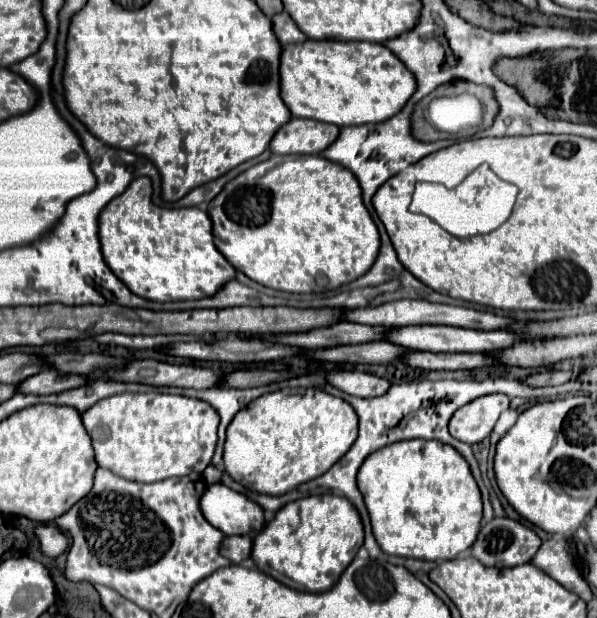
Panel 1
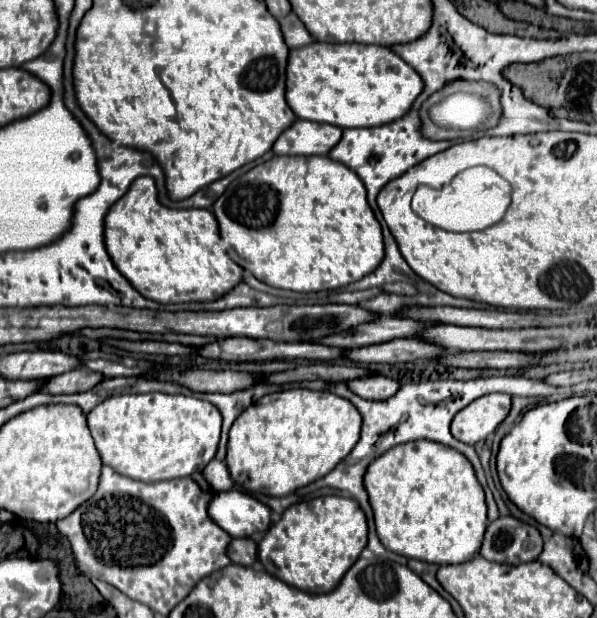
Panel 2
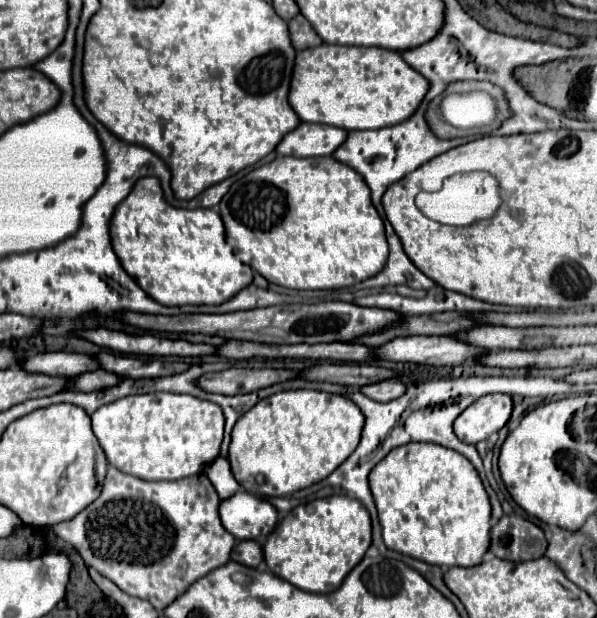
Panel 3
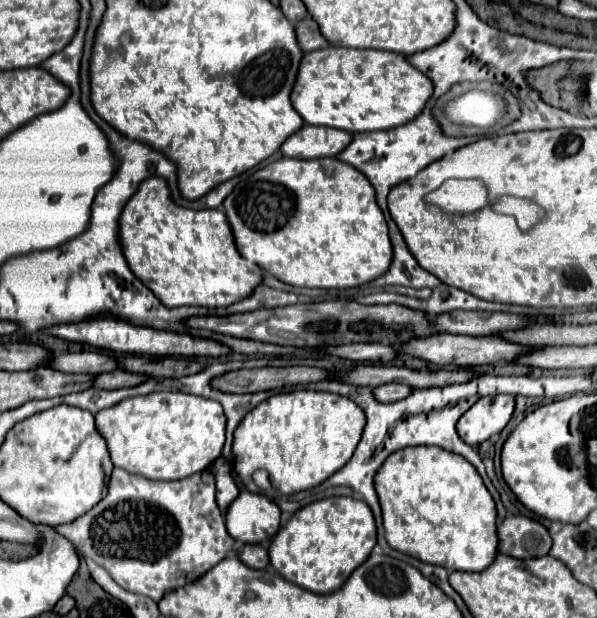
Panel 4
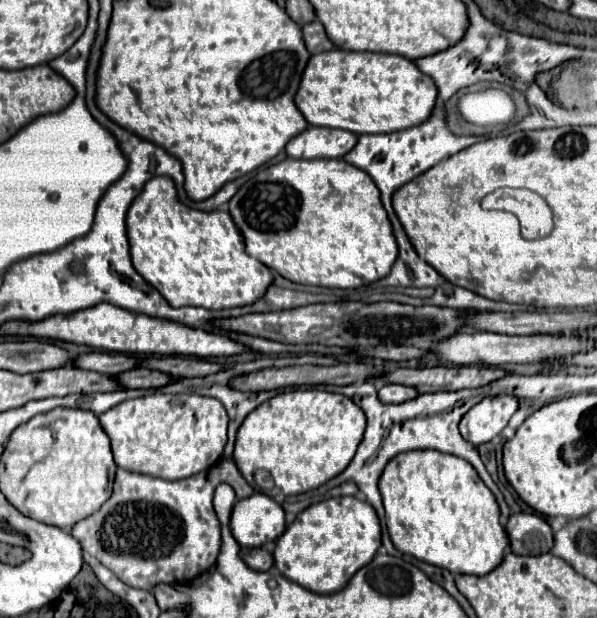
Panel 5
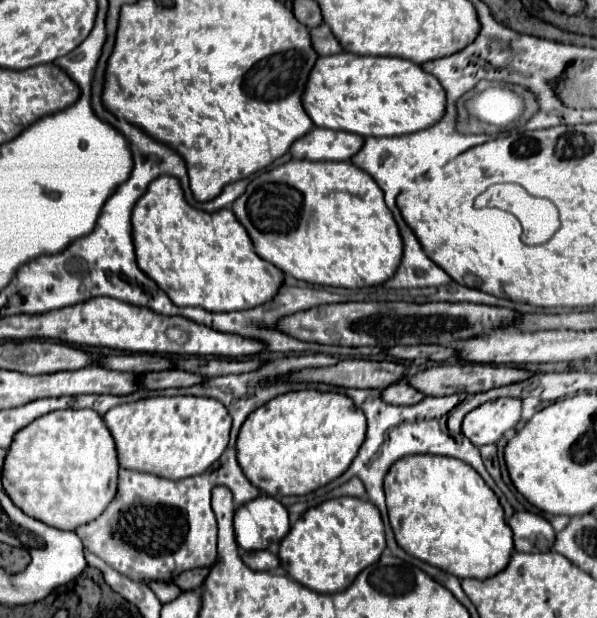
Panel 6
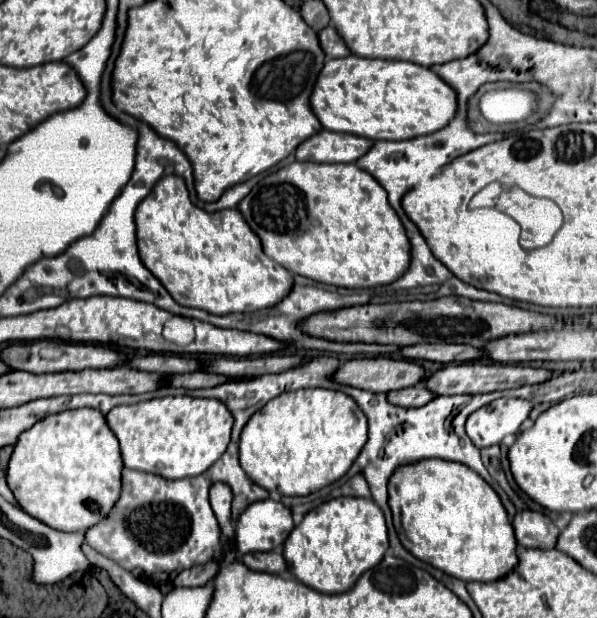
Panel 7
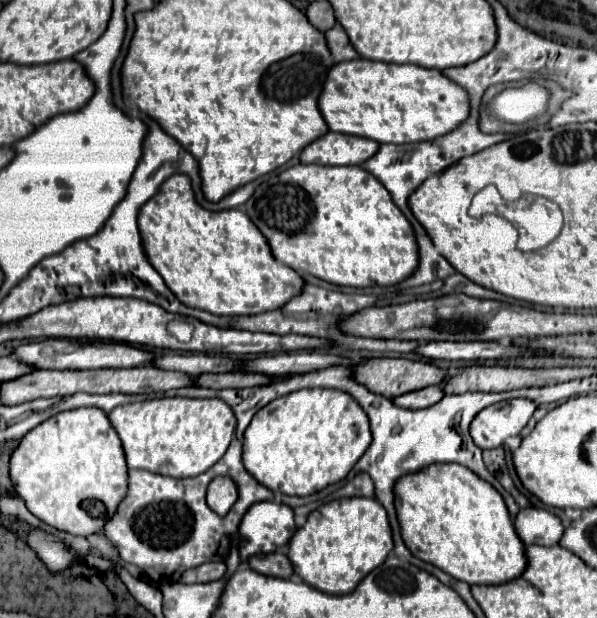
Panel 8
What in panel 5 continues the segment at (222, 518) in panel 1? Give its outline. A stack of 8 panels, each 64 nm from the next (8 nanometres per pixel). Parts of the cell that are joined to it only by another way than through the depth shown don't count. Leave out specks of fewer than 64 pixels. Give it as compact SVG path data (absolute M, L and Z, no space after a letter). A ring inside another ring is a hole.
M260 492L238 500L230 514L232 536L244 548L276 542L284 528L282 506Z

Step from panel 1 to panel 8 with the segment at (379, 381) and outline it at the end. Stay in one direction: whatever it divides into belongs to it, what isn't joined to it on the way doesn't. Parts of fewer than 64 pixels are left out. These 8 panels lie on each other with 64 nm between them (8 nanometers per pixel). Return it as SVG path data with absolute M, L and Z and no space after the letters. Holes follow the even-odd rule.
M426 386L422 390L414 390L414 392L406 392L402 396L396 396L392 402L400 408L418 410L418 408L428 408L428 406L436 404L442 396L444 396L444 392L440 392L440 386Z

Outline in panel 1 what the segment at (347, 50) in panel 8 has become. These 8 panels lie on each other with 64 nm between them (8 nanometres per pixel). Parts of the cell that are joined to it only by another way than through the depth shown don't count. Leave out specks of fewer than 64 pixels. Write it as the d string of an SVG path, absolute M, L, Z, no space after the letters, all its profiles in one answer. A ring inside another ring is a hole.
M286 12L272 16L272 30L274 30L280 44L286 44L286 42L292 44L292 42L304 42L306 40L306 36L300 32L300 28L294 24L294 20Z

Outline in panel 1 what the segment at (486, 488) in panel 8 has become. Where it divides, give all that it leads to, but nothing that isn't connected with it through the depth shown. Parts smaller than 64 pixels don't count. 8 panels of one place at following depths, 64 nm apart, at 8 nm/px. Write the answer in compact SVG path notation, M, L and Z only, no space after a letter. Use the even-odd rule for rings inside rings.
M438 440L394 442L372 452L356 476L380 548L392 556L452 560L476 540L482 520L480 490L466 460Z

